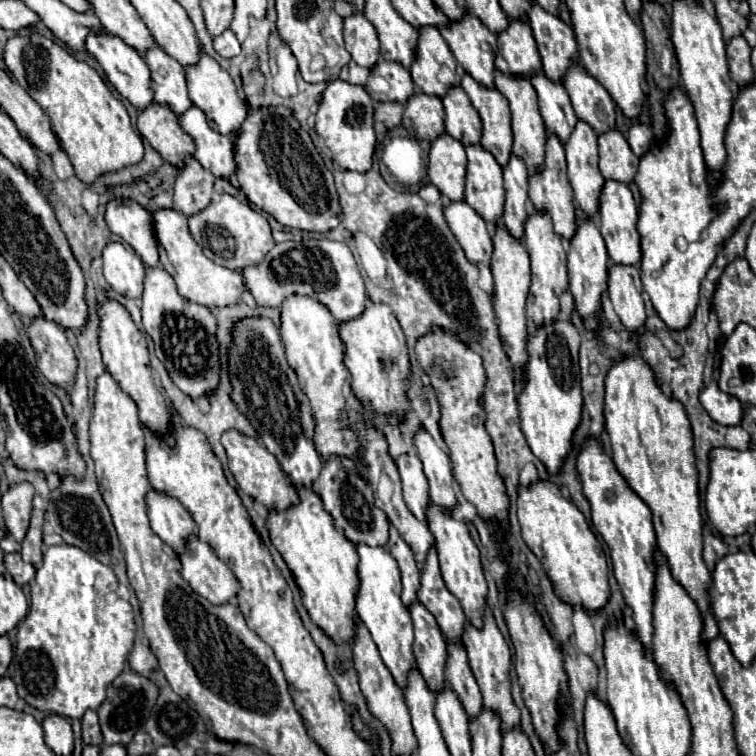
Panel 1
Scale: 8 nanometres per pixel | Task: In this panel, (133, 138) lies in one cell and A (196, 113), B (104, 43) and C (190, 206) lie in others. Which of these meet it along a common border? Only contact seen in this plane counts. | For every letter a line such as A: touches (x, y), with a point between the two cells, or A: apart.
A: apart
B: touches (112, 90)
C: apart

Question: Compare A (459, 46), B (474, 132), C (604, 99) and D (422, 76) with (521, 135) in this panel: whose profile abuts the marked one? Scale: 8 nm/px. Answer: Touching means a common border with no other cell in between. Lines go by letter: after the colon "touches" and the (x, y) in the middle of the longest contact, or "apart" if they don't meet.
A: touches (494, 79)
B: apart
C: apart
D: apart

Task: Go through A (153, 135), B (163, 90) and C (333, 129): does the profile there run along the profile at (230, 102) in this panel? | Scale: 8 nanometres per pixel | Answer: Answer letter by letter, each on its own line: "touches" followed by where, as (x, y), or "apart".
A: apart
B: touches (186, 86)
C: apart

